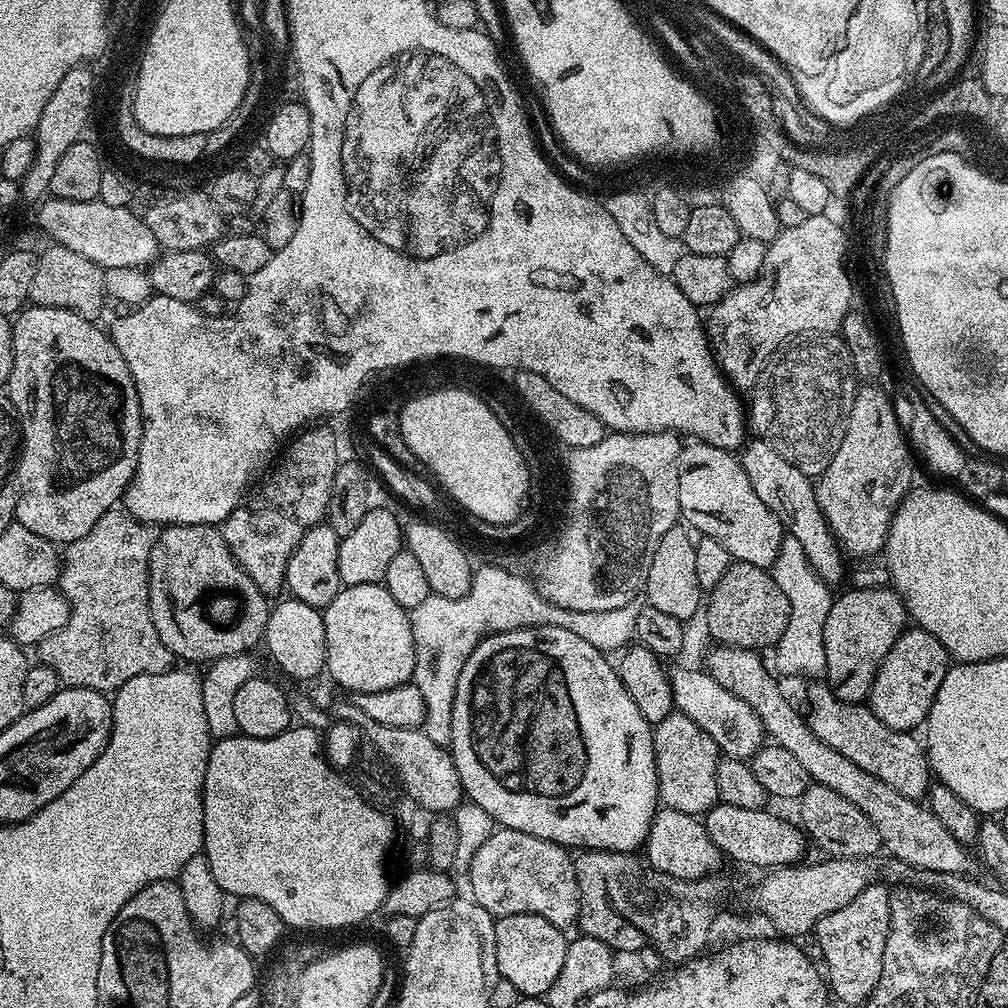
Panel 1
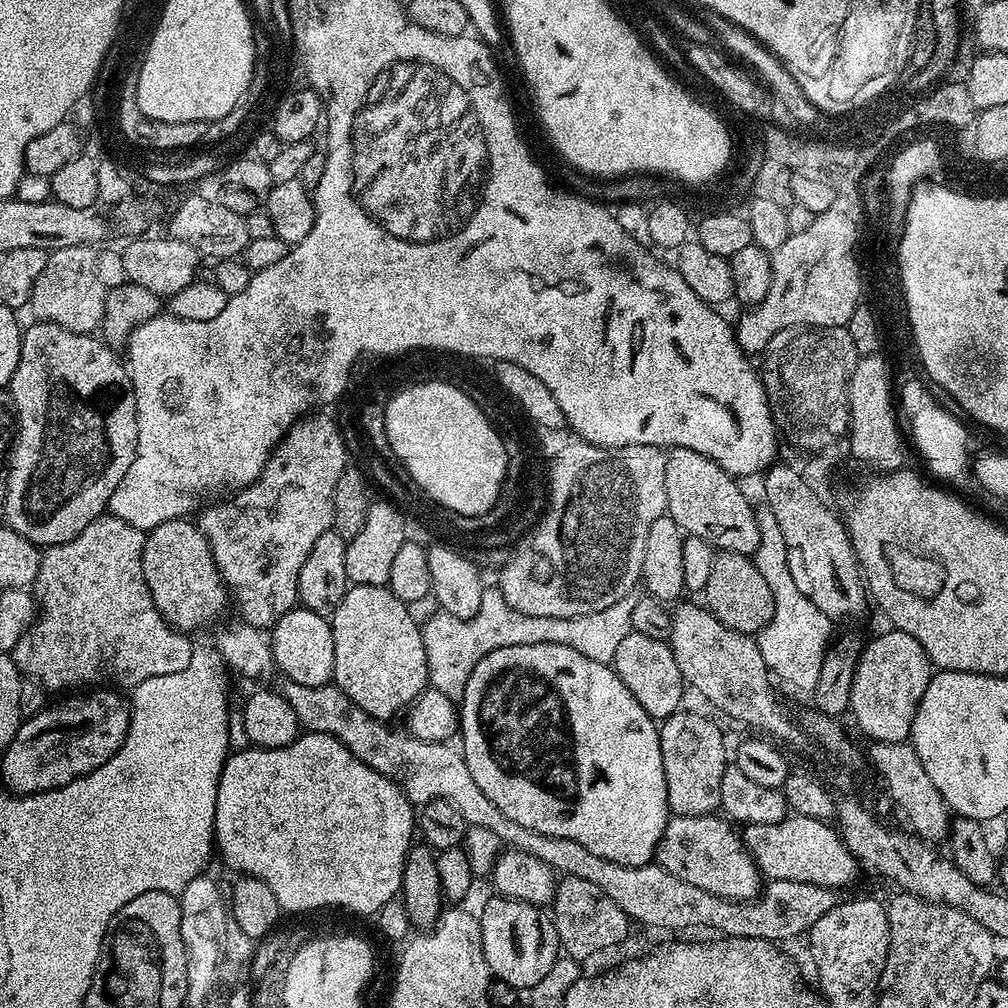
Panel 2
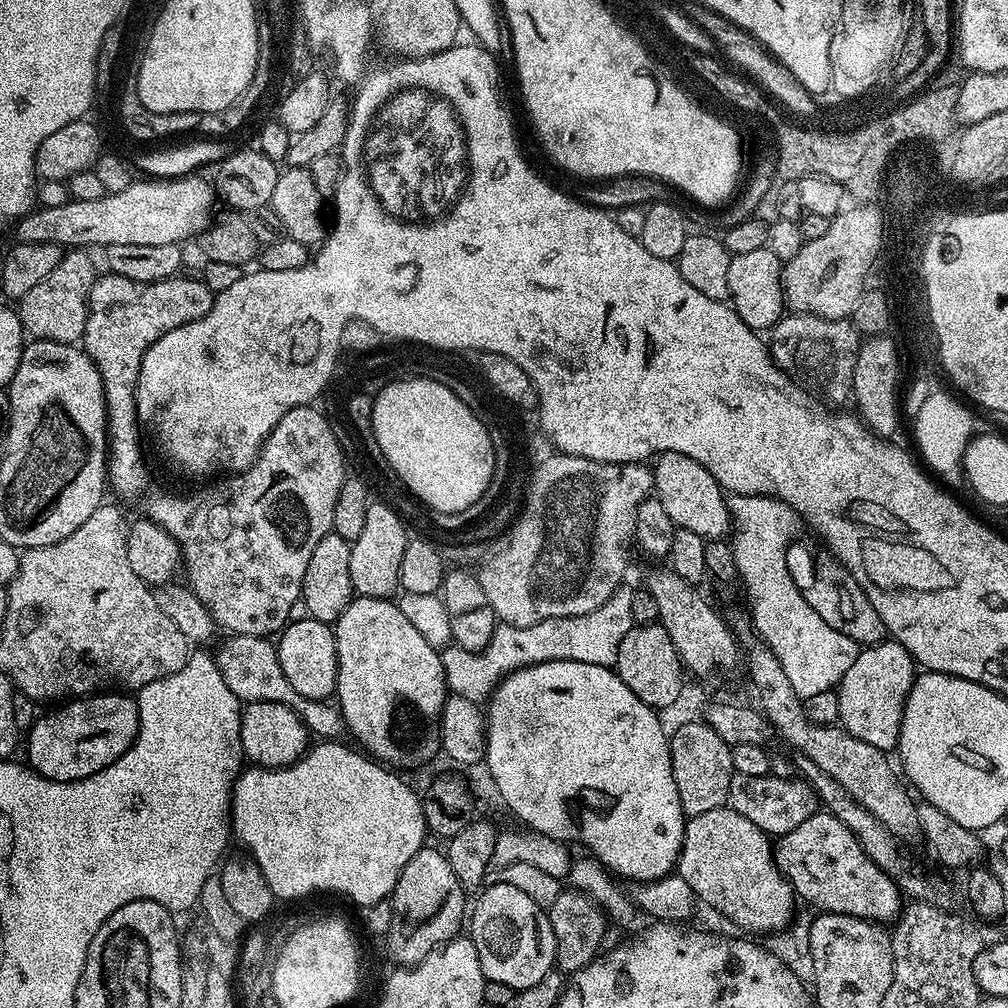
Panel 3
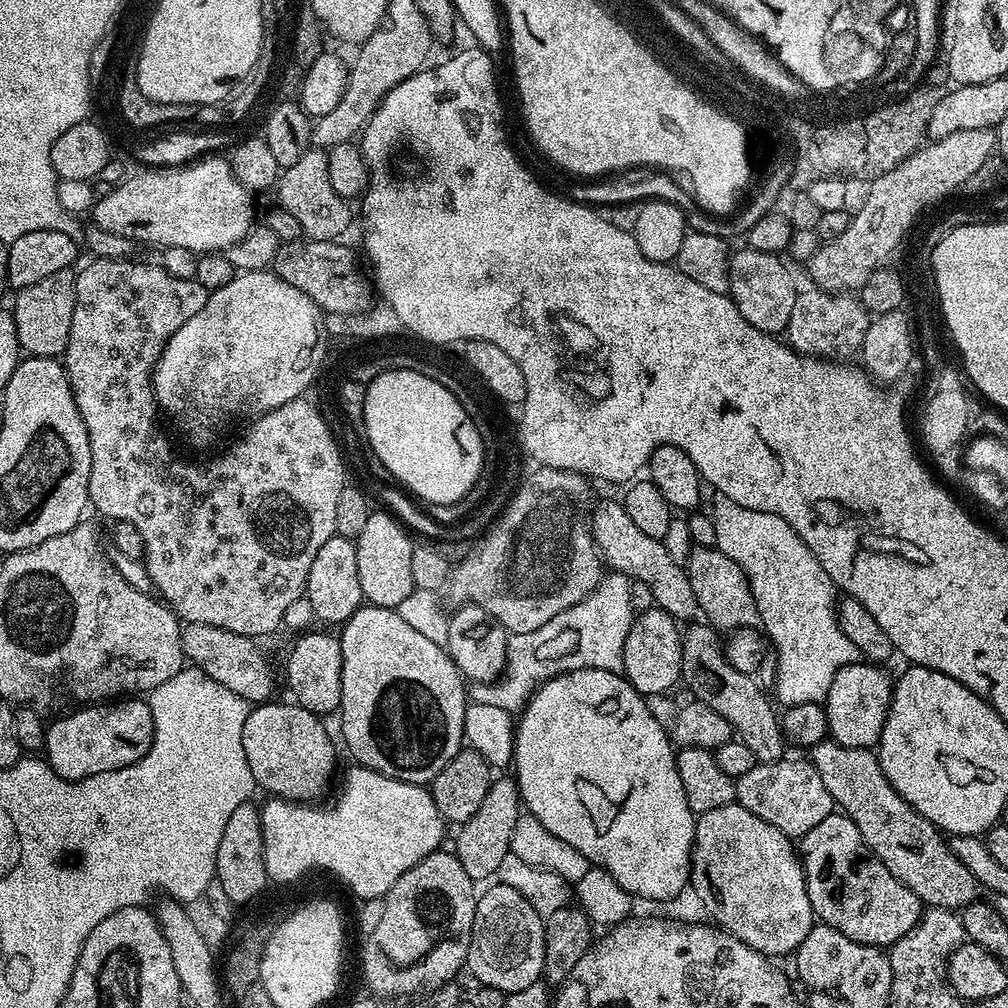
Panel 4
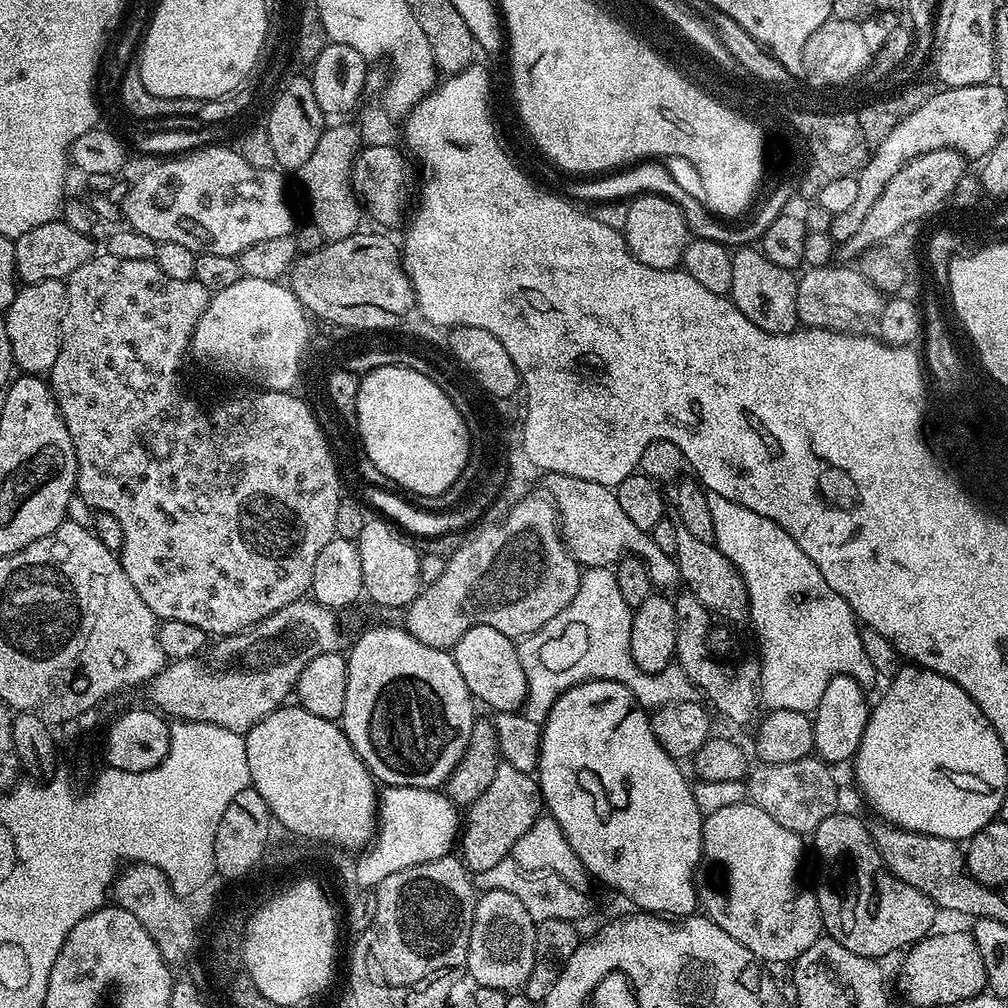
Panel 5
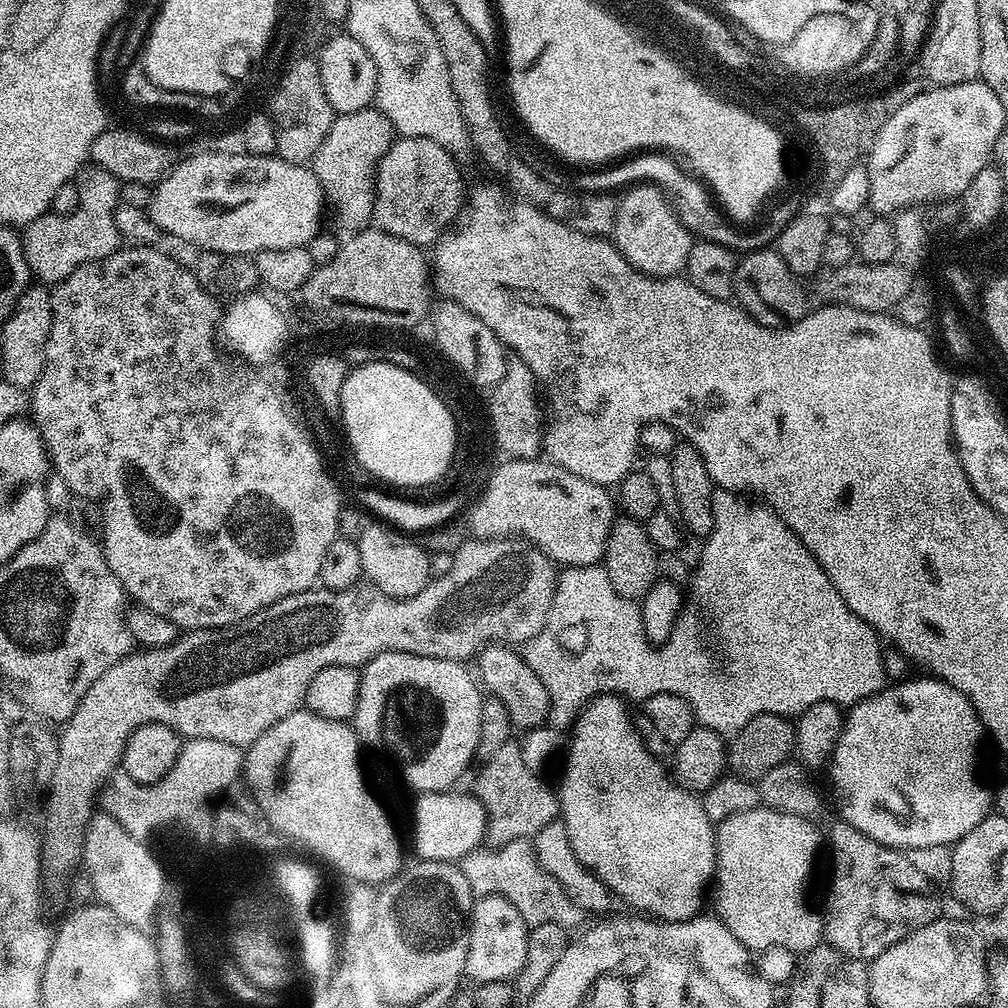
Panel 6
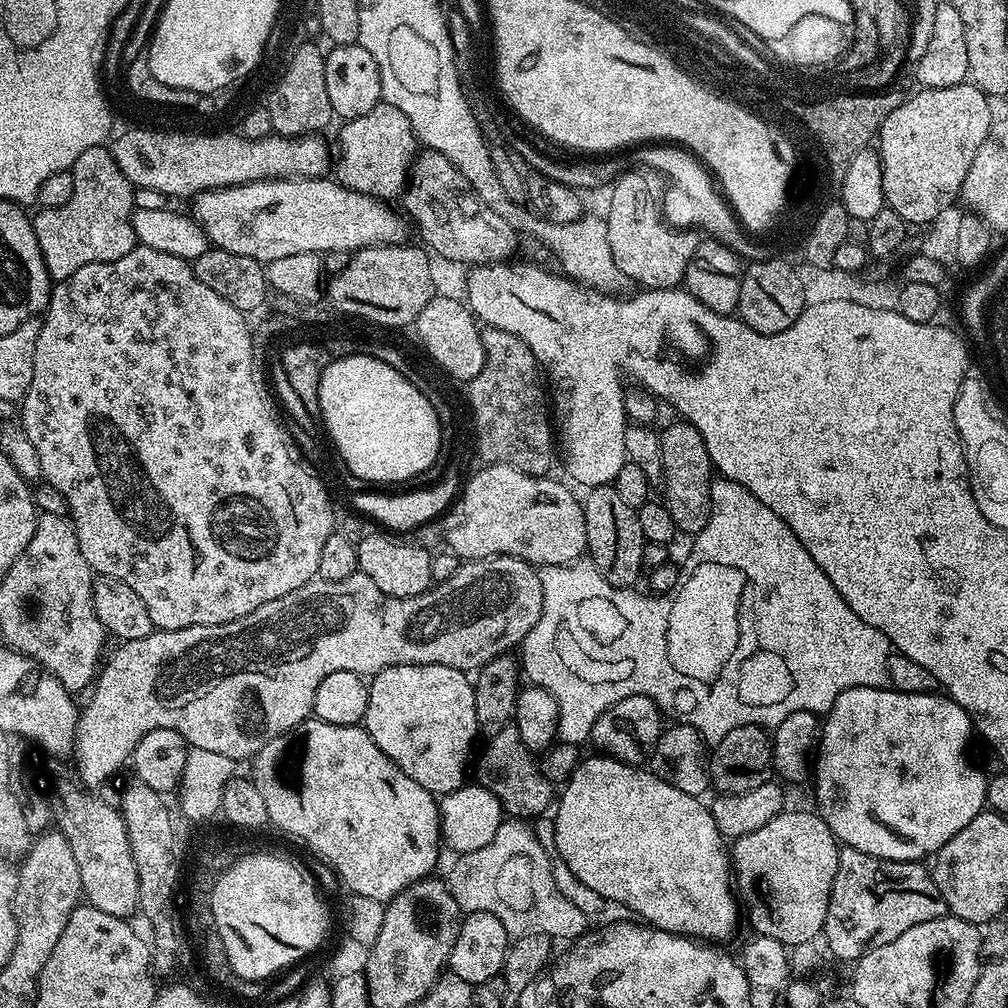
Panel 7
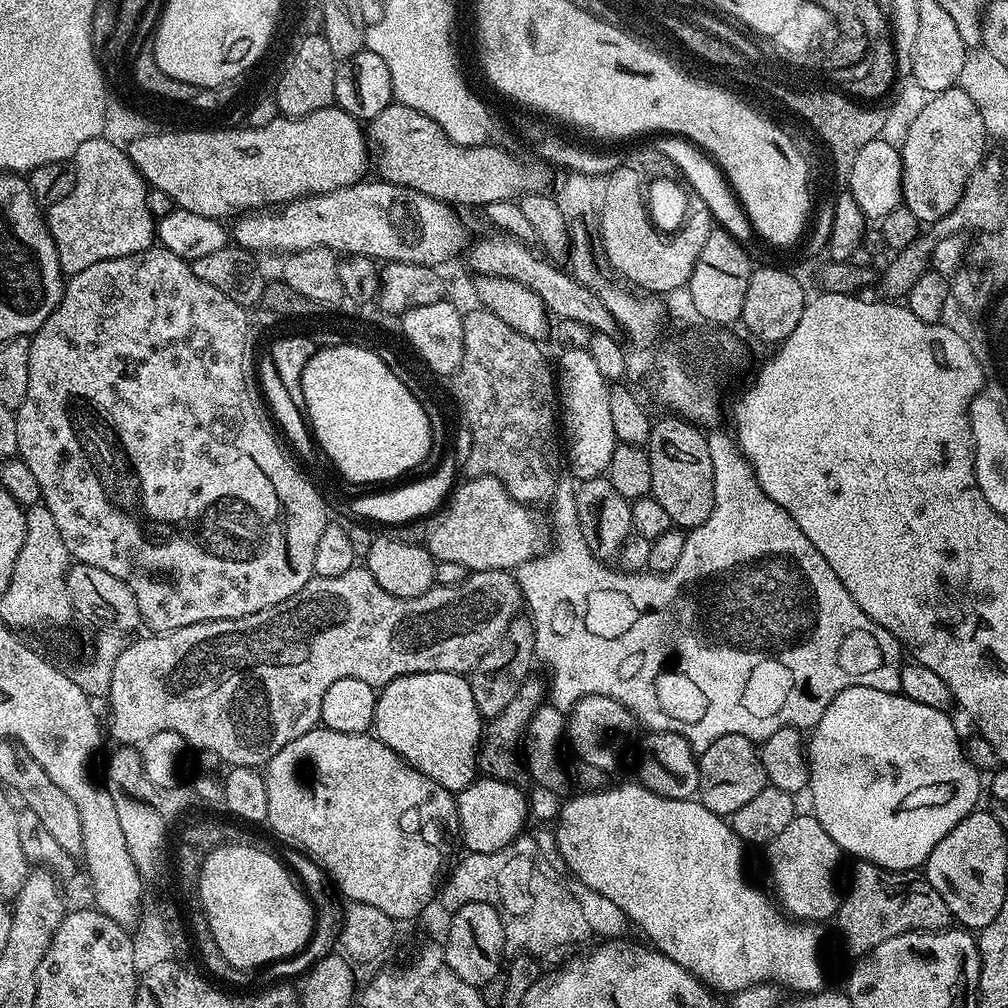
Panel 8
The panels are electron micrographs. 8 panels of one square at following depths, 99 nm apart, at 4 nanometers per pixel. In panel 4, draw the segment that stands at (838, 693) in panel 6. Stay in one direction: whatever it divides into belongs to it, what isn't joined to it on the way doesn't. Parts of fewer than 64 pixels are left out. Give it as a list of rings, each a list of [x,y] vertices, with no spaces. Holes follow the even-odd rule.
[[[713,495],[710,515],[714,522],[716,548],[741,567],[748,577],[760,611],[763,631],[776,647],[774,691],[781,705],[819,704],[828,696],[830,682],[842,666],[861,659],[858,646],[842,634],[838,619],[838,592],[830,574],[778,514],[746,510],[738,502]],[[609,571],[599,586],[586,598],[582,598],[582,602],[570,606],[570,610],[562,610],[562,614],[550,618],[546,626],[538,626],[538,630],[530,634],[511,633],[508,650],[512,685],[501,692],[499,683],[487,685],[481,691],[484,693],[478,696],[479,703],[502,706],[502,710],[516,714],[541,684],[553,680],[555,676],[587,668],[623,673],[624,643],[634,615],[630,606],[631,593],[626,577],[621,572]]]

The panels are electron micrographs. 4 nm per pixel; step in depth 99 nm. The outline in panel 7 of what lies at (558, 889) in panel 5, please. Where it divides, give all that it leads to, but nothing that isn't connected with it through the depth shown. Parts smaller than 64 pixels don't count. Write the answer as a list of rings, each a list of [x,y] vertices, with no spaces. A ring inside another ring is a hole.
[[[520,818],[501,819],[498,834],[494,834],[490,846],[455,857],[446,875],[448,889],[465,913],[494,914],[509,937],[546,934],[556,942],[571,942],[589,931],[590,920],[558,890],[554,860],[550,852],[548,857],[548,852],[535,836],[531,823]]]

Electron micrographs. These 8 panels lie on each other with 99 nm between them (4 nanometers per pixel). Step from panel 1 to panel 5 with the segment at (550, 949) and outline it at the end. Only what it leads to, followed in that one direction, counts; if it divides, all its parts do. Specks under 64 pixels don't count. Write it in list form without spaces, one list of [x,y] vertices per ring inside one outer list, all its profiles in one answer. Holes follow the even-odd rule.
[[[506,890],[484,892],[476,901],[472,919],[467,975],[473,976],[479,986],[523,989],[536,965],[536,925],[537,921],[530,918],[530,910],[514,894],[506,894]]]

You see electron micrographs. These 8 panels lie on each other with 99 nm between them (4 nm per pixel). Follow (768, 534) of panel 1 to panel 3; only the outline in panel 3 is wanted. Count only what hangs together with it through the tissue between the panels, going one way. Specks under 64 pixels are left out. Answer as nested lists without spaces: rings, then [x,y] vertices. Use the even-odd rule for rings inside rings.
[[[677,452],[659,453],[654,460],[652,482],[655,499],[662,502],[677,528],[694,530],[694,534],[704,537],[705,541],[723,540],[733,531],[724,489],[712,477],[710,470],[694,462],[694,458],[686,458],[686,454]]]

